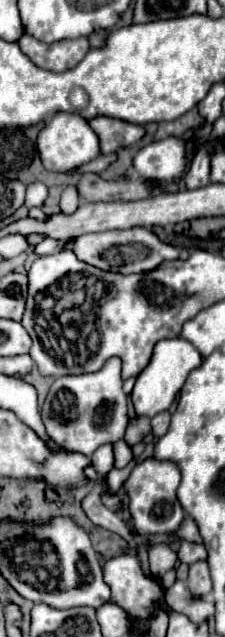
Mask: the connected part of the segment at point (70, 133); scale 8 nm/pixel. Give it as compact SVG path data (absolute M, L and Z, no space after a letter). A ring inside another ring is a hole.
M54 113L42 127L42 131L38 133L36 139L36 147L42 159L42 165L48 171L56 171L56 173L64 173L70 171L82 163L92 161L94 157L100 155L100 147L98 147L98 135L92 131L92 127L88 125L88 121L84 117L80 117L78 113Z

